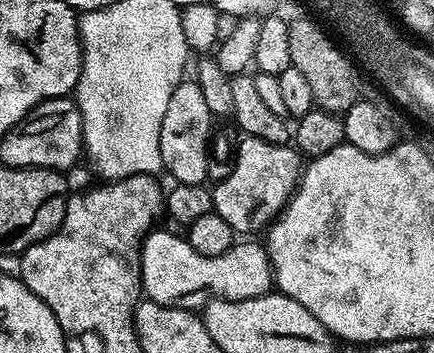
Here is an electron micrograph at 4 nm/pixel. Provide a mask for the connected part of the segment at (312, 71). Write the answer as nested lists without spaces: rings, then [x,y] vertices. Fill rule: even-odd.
[[[291,18],[289,28],[289,56],[309,83],[316,107],[340,116],[347,113],[353,103],[360,101],[359,74],[356,63],[311,18]],[[355,68],[357,71],[355,71]],[[359,73],[359,74],[358,74]]]

